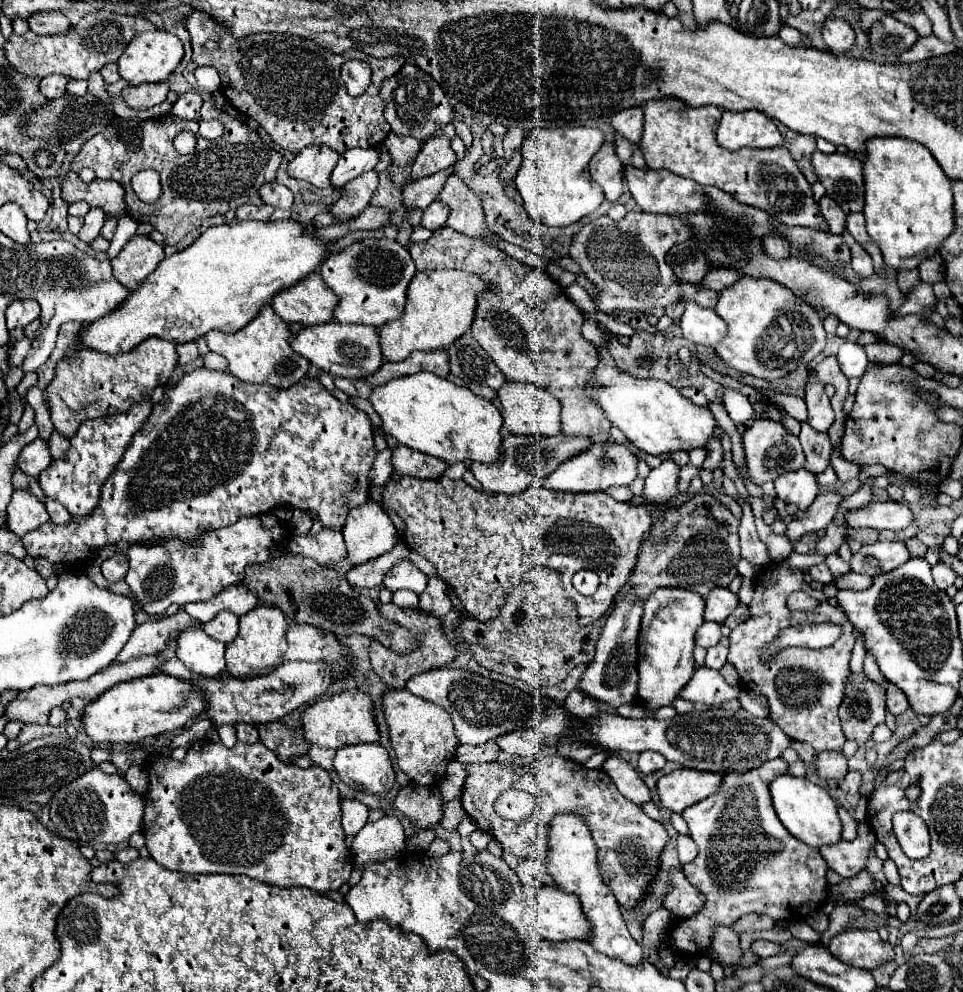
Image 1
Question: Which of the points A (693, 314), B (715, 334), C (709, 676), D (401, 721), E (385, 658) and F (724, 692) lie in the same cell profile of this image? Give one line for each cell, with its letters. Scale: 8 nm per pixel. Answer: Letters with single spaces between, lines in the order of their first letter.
A B
C F
D
E

